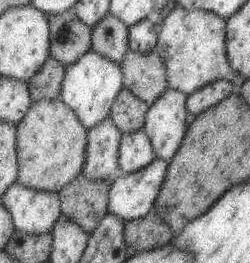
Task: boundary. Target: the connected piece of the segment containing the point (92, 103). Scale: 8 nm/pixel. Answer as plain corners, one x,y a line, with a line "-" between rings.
91,49
65,68
60,99
76,113
82,125
89,130
111,114
114,101
122,88
124,84
121,64

